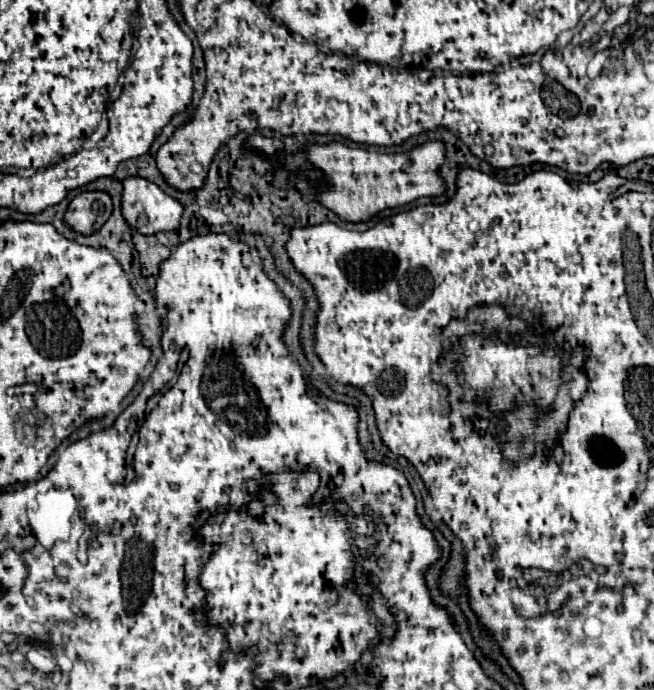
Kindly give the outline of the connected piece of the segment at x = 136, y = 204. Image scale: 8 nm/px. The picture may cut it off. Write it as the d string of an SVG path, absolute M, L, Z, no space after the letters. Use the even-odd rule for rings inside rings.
M132 176L124 180L124 192L122 192L122 212L128 224L132 228L144 232L144 234L156 234L156 232L170 232L180 226L184 206L168 196L160 186L154 182ZM146 214L148 224L142 228L138 226L138 216Z

